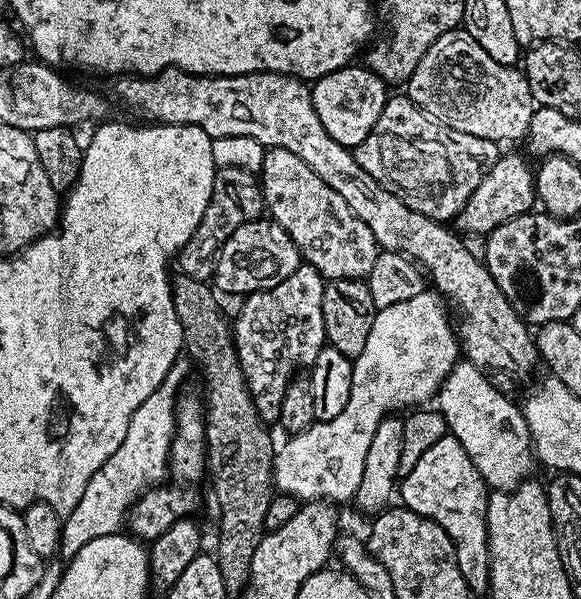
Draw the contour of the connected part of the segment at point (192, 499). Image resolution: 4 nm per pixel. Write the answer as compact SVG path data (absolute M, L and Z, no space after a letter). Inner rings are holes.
M194 396L177 397L174 409L174 441L170 447L170 466L168 469L169 482L163 482L146 492L141 496L128 513L128 528L137 539L143 542L152 542L160 534L164 534L168 530L168 526L172 526L177 520L185 520L195 515L194 511L200 508L200 492L193 488L190 484L198 484L208 472L208 461L206 458L206 417L204 415L204 404L201 399L198 400Z

